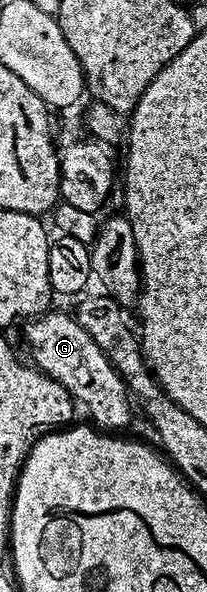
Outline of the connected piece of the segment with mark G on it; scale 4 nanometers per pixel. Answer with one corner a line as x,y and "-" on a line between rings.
49,311
31,318
23,329
31,364
50,379
62,383
73,402
80,404
81,401
92,416
93,426
104,431
124,431
132,421
134,402
122,375
112,366
102,347
94,343
92,336
86,332
86,327
82,327
82,323
78,323
71,312

